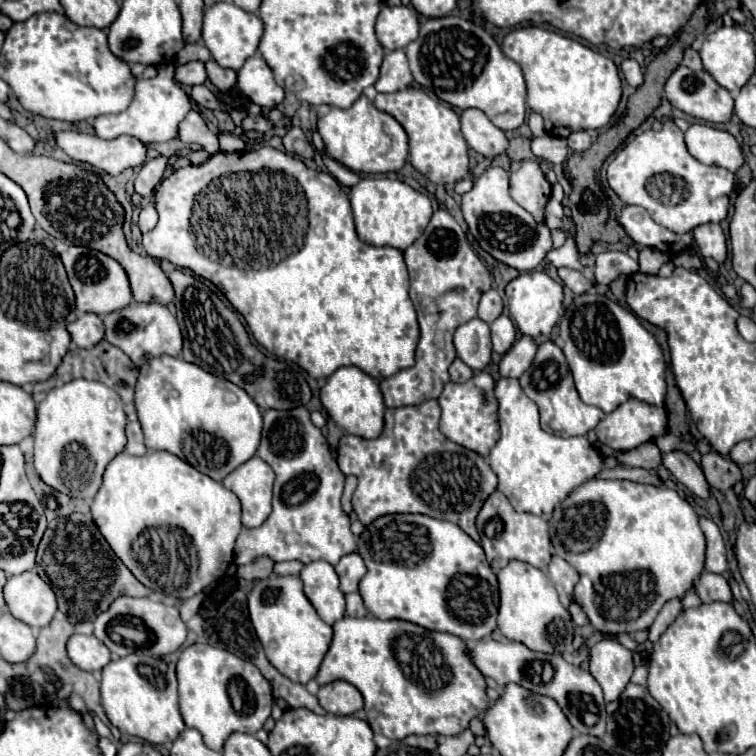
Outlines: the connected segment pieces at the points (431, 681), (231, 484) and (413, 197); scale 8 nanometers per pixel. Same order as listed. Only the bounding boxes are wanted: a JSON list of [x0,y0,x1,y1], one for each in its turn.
[[316,615,490,741],[222,455,274,529],[350,179,432,251]]

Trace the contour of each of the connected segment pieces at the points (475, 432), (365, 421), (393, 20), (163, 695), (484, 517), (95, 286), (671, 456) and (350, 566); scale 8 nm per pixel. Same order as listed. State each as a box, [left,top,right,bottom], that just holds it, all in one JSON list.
[[438,373,500,457],[320,367,384,439],[376,5,418,51],[100,651,184,745],[476,491,550,571],[60,245,132,317],[662,453,710,499],[336,553,366,593]]

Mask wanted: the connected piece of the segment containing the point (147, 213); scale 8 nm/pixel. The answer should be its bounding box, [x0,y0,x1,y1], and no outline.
[138,201,156,233]

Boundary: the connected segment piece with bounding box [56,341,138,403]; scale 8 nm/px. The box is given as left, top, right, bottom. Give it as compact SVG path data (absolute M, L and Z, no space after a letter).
M100 341L94 349L80 349L80 347L72 347L68 351L68 355L64 357L62 365L56 371L56 377L62 383L68 383L72 379L88 379L88 381L100 381L104 385L108 385L110 389L114 389L122 403L126 403L124 399L130 397L134 401L134 389L136 389L136 381L138 381L138 367L128 359L128 355L124 355L124 351L120 351L118 347L114 347L108 341Z

